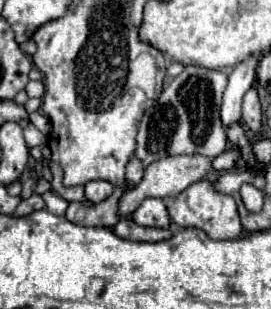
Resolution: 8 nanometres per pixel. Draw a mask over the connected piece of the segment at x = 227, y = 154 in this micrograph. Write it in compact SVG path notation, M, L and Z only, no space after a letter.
M232 147L231 149L225 150L224 153L220 154L216 158L213 158L212 167L216 171L230 170L234 168L240 156L240 150L237 147Z

